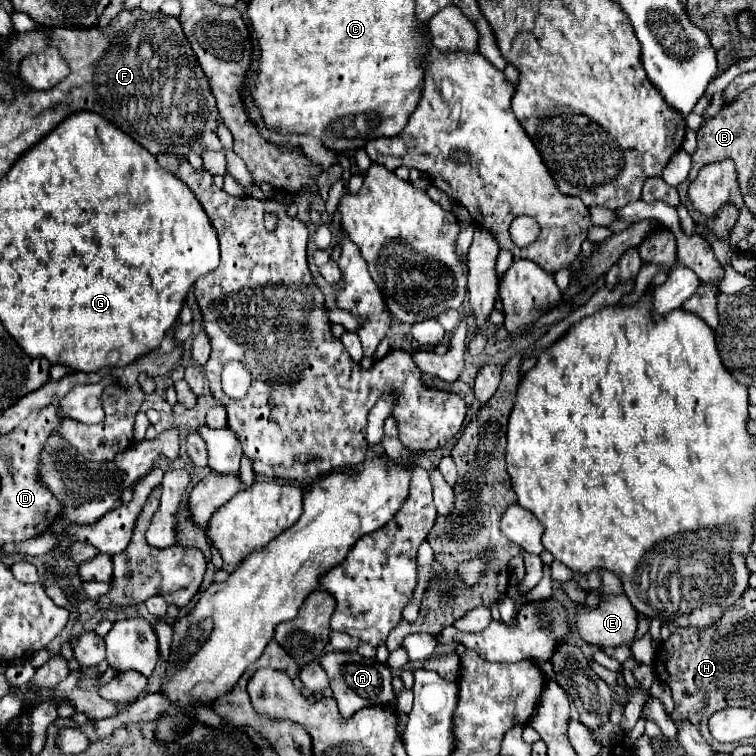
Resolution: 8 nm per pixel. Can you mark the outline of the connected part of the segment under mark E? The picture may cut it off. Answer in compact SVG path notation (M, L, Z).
M626 594L602 600L592 612L586 612L582 606L578 606L578 632L588 644L600 648L616 648L622 644L632 646L636 640L636 624L638 612L632 608Z

